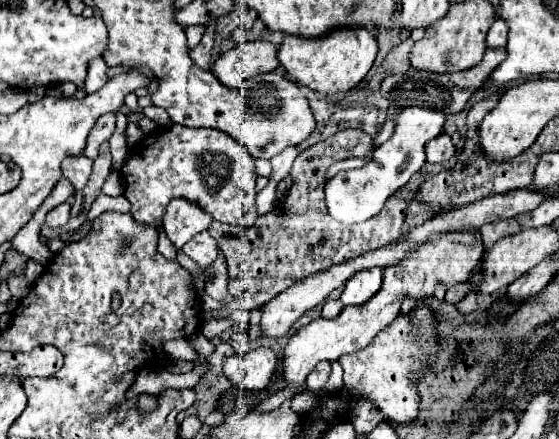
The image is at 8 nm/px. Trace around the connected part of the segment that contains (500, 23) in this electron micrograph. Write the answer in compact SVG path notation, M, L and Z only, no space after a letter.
M496 18L496 22L492 24L492 28L488 30L486 44L488 44L490 48L498 48L498 46L504 46L504 44L506 44L506 38L508 38L506 22L504 22L502 18Z

